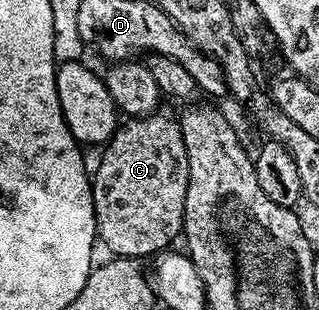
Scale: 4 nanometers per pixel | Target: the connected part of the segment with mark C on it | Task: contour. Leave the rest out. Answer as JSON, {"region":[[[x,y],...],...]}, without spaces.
{"region":[[[157,112],[155,114],[147,114],[145,118],[128,118],[127,121],[117,129],[115,135],[108,139],[103,147],[104,155],[100,158],[96,170],[91,175],[92,183],[92,203],[94,204],[94,216],[96,217],[96,232],[101,243],[105,242],[113,251],[113,255],[122,258],[131,258],[133,260],[144,260],[147,254],[151,256],[159,255],[161,252],[169,249],[173,245],[172,242],[177,237],[181,237],[184,229],[184,209],[186,208],[186,192],[188,188],[188,156],[186,154],[186,144],[182,138],[179,121],[175,117],[171,118],[168,114]]]}

